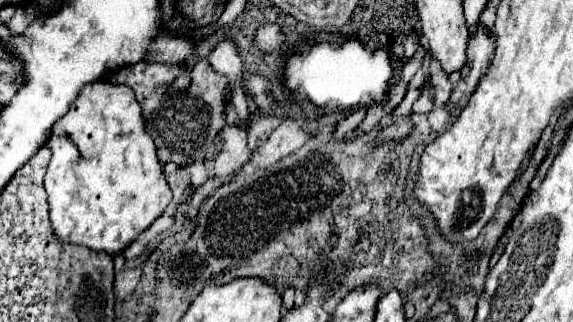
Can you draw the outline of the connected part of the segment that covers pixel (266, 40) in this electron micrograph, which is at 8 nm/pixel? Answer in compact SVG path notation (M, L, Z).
M266 23L258 29L256 33L256 45L262 49L262 51L274 51L278 49L280 45L284 43L284 33L278 29L278 25L274 23Z

